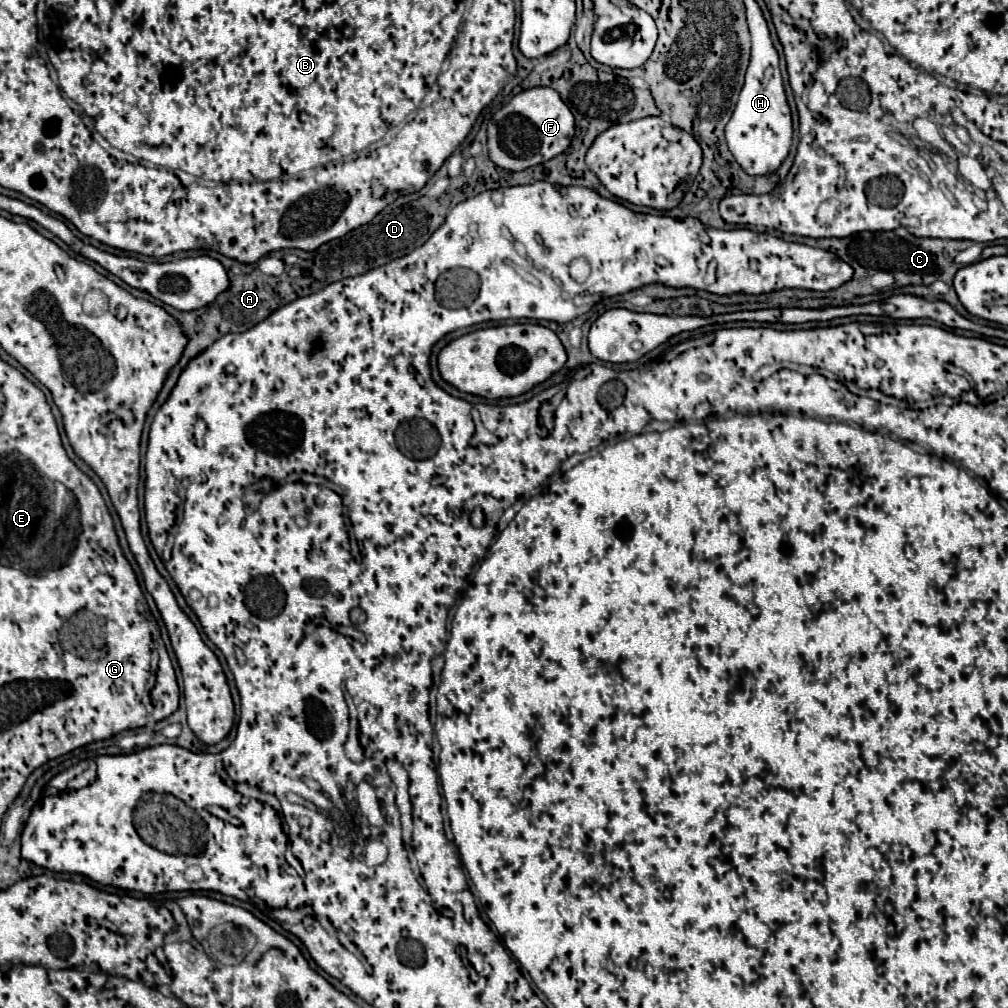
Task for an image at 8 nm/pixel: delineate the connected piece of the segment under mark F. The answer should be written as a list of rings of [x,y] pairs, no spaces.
[[[530,88],[502,106],[488,124],[490,160],[512,172],[526,170],[562,154],[574,136],[574,116],[554,88]]]

